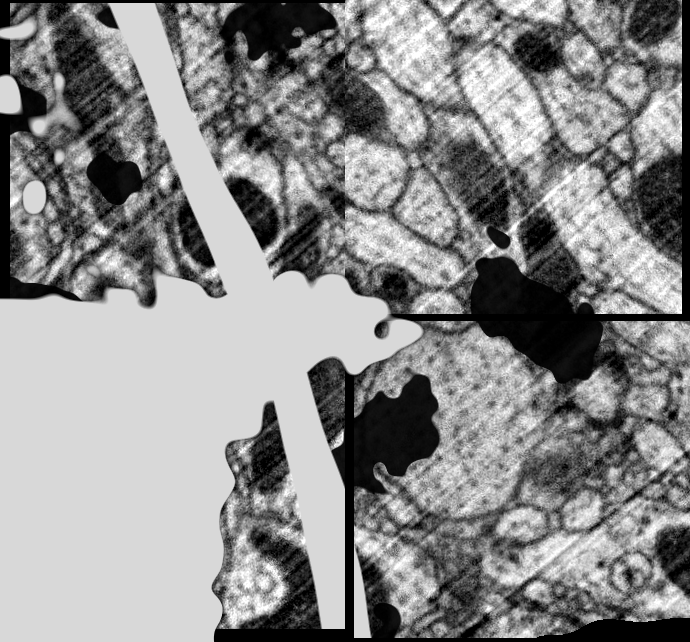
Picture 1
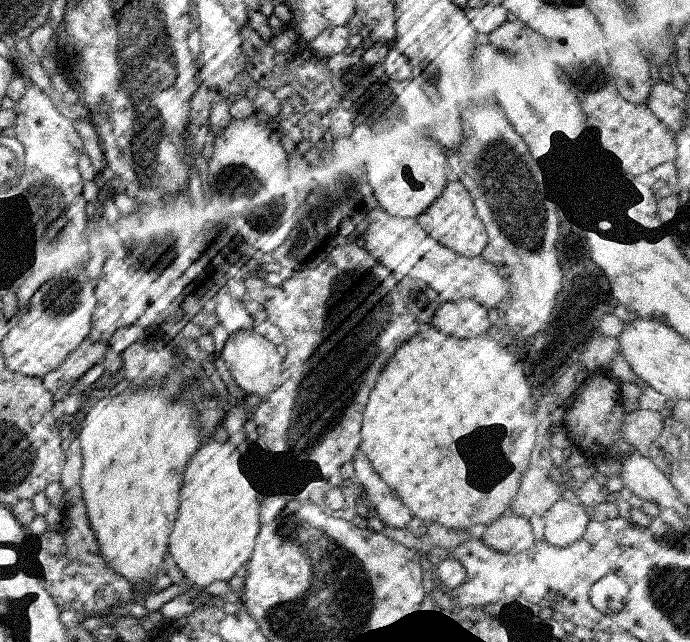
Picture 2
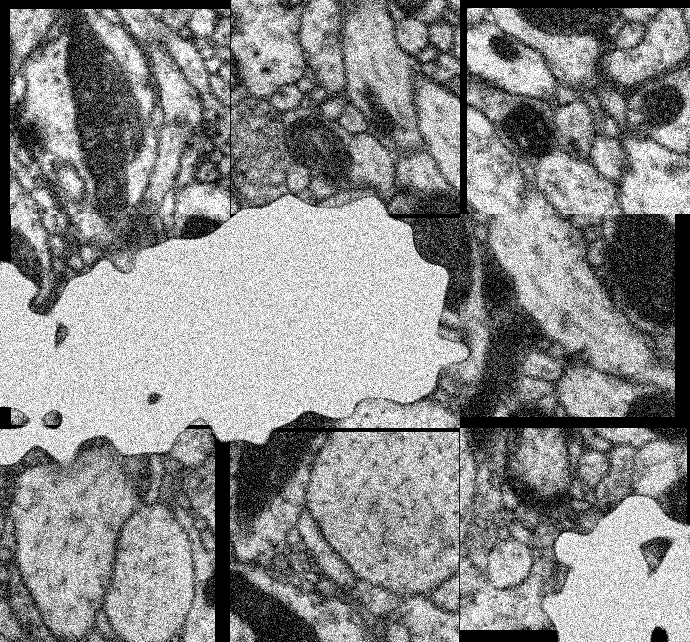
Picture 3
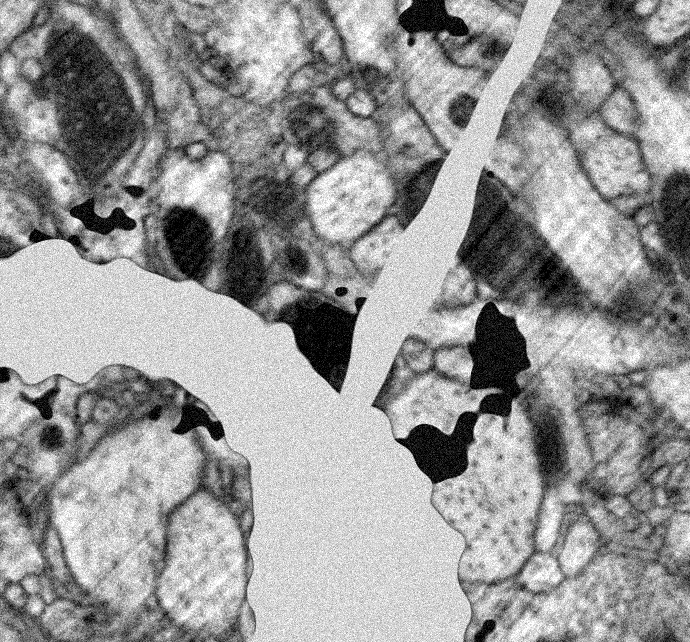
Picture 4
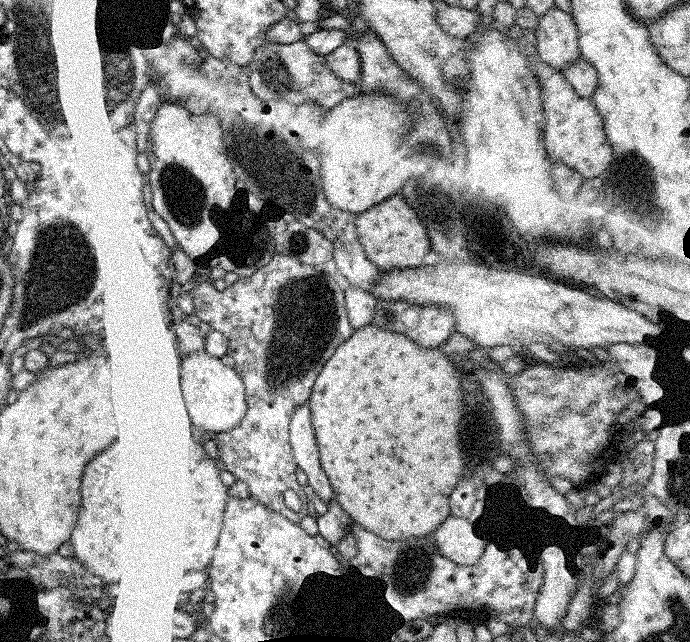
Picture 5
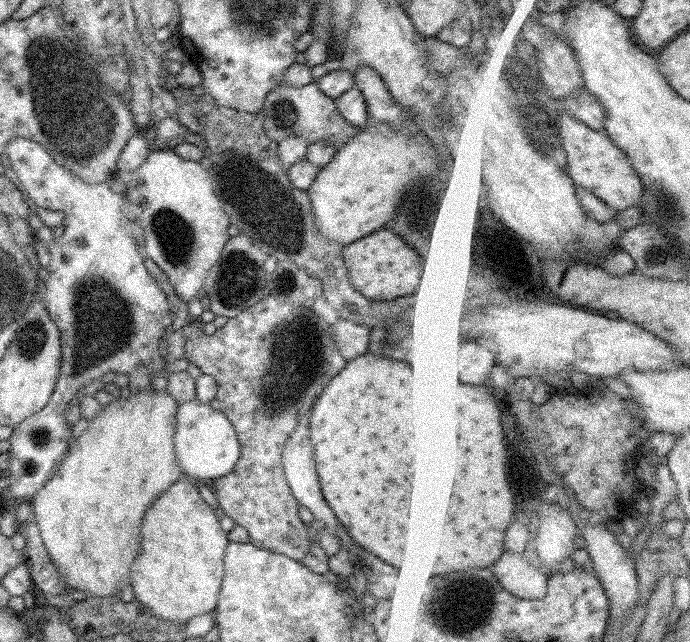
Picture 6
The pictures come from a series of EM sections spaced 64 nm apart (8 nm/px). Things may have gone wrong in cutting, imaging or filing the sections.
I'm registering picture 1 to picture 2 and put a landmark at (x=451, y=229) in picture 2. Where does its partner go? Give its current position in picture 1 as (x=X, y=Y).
(x=422, y=219)

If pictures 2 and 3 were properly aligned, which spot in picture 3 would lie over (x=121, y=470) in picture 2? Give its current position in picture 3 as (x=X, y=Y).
(x=55, y=539)

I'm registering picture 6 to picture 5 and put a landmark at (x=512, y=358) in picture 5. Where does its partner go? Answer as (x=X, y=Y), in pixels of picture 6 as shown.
(x=538, y=389)

